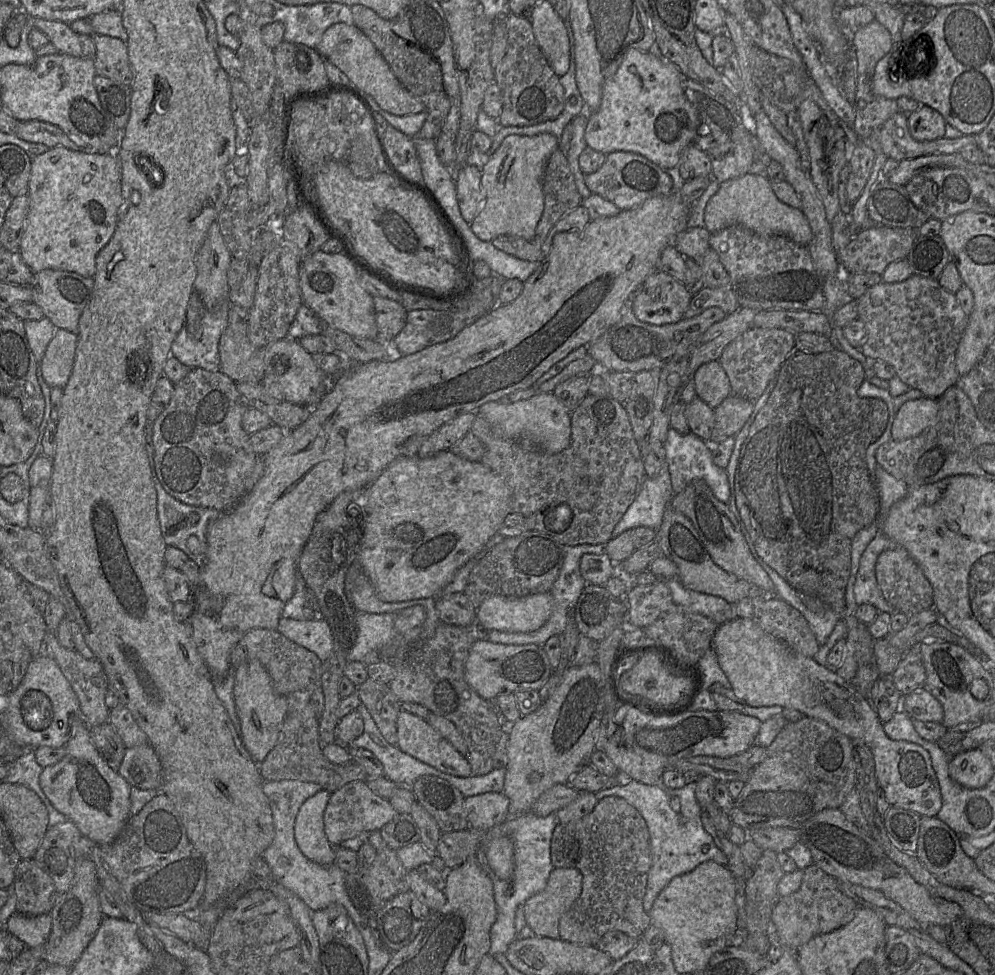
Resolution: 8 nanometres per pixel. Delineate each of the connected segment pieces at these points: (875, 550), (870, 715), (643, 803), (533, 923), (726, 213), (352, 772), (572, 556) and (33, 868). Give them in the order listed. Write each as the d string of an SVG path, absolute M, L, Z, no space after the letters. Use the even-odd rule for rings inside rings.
M879 530L866 547L860 559L854 584L854 598L858 606L870 604L873 605L879 613L886 612L892 615L899 613L884 599L875 575L875 565L879 555L896 546L897 544L893 540Z
M735 618L720 625L714 633L712 648L732 690L747 705L794 709L804 717L824 721L852 741L863 740L874 756L875 776L887 802L892 807L911 810L921 817L937 816L942 798L929 753L917 744L891 740L868 699L839 677L834 669L801 655L744 618ZM925 801L931 802L931 806L925 807Z
M623 778L615 786L594 793L597 800L607 796L625 799L639 811L646 822L651 850L651 866L643 898L643 907L647 914L659 893L674 877L691 872L706 861L714 861L722 866L727 865L727 857L715 845L713 838L702 825L702 808L696 800L695 790L696 782L687 783L682 788L665 788L661 783L648 785ZM670 796L677 796L680 799L679 811L672 810L669 804Z
M553 868L545 888L523 905L527 928L532 935L559 937L559 922L579 897L582 874L575 868Z
M748 173L725 181L708 201L704 212L704 227L711 234L735 225L759 234L783 235L804 246L808 246L812 239L810 224L803 211L781 202L765 174Z
M304 707L298 711L287 711L275 746L259 764L258 768L263 781L299 780L312 782L319 784L322 789L330 793L349 782L367 782L367 773L364 768L353 760L339 765L330 762L323 755L318 729L318 718L310 707Z
M581 544L576 546L564 545L564 562L560 570L557 580L550 589L552 596L552 612L548 620L537 630L532 632L503 632L497 630L486 631L480 639L487 640L493 643L509 644L509 645L527 645L536 644L542 647L547 640L552 636L560 636L566 629L567 623L573 616L573 610L576 603L587 585L580 573L580 560L584 554L603 554L605 553L606 544Z
M21 859L15 872L15 881L10 893L16 895L16 912L27 916L50 913L51 896L55 884L51 877L32 859Z

